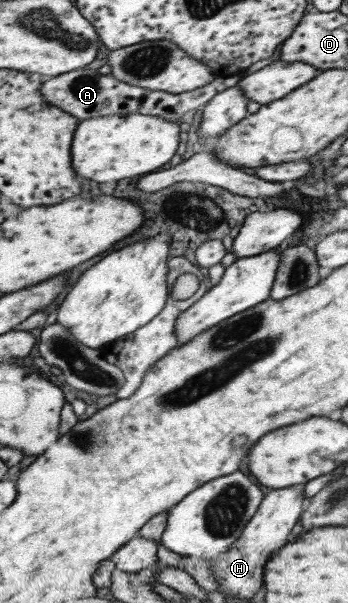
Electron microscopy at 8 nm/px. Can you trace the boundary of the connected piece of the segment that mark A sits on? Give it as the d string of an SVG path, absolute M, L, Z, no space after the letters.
M81 68L48 79L40 87L40 93L50 105L56 105L57 108L62 109L78 121L98 116L128 115L129 113L158 115L168 121L178 121L186 111L203 107L213 95L234 86L239 79L240 77L236 74L215 76L210 83L198 90L174 95L165 91L150 91L138 86L131 86L118 81L111 74L101 75L94 69Z

